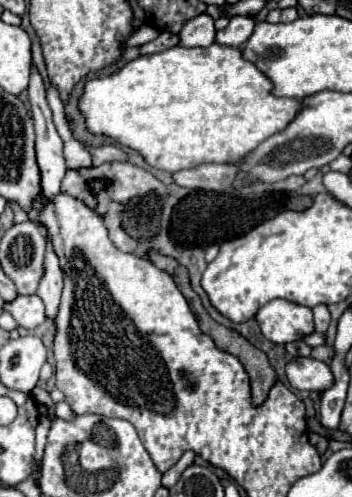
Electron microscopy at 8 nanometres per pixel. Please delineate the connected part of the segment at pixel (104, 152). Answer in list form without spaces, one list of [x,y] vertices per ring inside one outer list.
[[[84,143],[86,151],[92,155],[92,167],[98,167],[102,163],[112,163],[112,161],[128,161],[128,155],[118,147],[118,145],[100,145],[94,147],[90,143]]]

